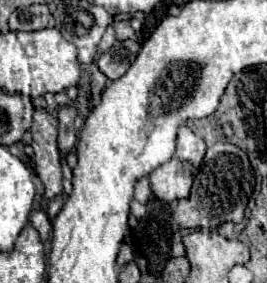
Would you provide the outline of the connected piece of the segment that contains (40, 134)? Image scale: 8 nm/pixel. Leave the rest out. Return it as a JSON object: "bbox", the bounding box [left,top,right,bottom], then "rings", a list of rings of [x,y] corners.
{"bbox":[33,110,63,200],"rings":[[[35,110],[33,114],[33,152],[35,152],[35,172],[45,186],[45,200],[53,200],[63,194],[61,188],[61,162],[59,162],[59,146],[57,146],[57,118],[45,110]]]}

